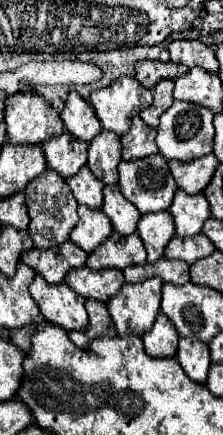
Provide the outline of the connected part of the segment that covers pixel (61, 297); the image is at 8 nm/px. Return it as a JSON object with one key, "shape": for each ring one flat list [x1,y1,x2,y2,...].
{"shape":[[36,275,34,283,30,285,30,295,34,297,42,315,50,323,66,331,88,329,88,313,84,307,86,299,80,299,80,295,76,295,74,291,68,291,64,283,60,283,60,287,52,287,50,283,44,283,40,275]]}

